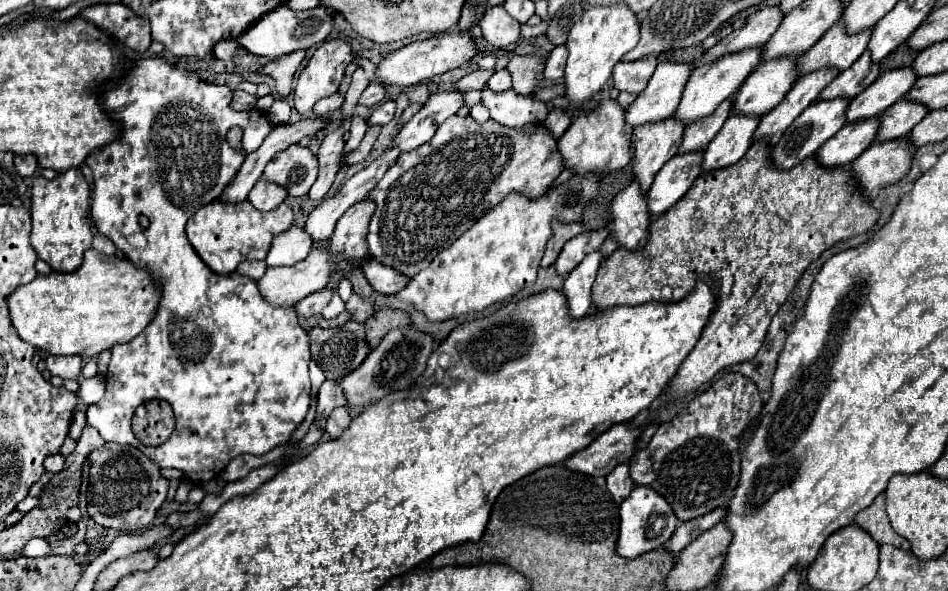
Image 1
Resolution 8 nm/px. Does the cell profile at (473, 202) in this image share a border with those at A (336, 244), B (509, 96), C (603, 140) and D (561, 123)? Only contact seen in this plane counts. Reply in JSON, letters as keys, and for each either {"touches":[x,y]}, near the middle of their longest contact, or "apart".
{"A":{"touches":[369,224]},"B":{"touches":[515,126]},"C":{"touches":[559,153]},"D":{"touches":[549,130]}}

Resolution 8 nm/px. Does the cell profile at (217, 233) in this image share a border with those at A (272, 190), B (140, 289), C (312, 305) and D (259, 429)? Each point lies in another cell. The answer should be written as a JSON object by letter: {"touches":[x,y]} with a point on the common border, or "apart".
{"A":{"touches":[263,210]},"B":"apart","C":"apart","D":{"touches":[194,248]}}

